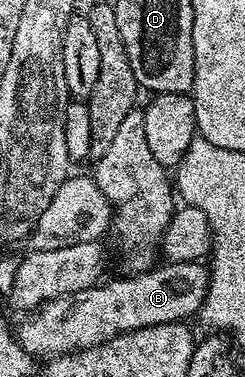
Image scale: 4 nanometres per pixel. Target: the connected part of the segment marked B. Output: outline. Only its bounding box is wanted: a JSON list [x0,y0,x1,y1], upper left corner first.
[17,261,211,358]

